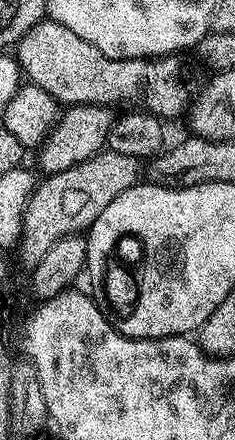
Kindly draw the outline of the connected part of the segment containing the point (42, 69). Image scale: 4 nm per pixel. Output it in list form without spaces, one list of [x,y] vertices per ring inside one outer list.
[[[44,20],[34,26],[29,33],[26,33],[23,39],[17,43],[17,61],[25,75],[26,81],[37,88],[45,88],[45,92],[49,92],[49,96],[53,96],[55,101],[60,104],[66,104],[68,107],[72,106],[105,106],[108,108],[116,108],[115,106],[123,105],[123,108],[131,108],[134,102],[147,102],[145,106],[146,113],[155,115],[160,120],[168,120],[167,118],[179,118],[188,113],[189,107],[196,97],[197,87],[194,84],[187,82],[187,66],[182,62],[178,53],[164,54],[162,58],[110,58],[101,52],[97,52],[97,48],[93,48],[93,44],[89,44],[89,40],[81,40],[81,36],[77,36],[74,32],[69,32],[69,28],[65,28],[65,24],[57,24],[50,20]]]

